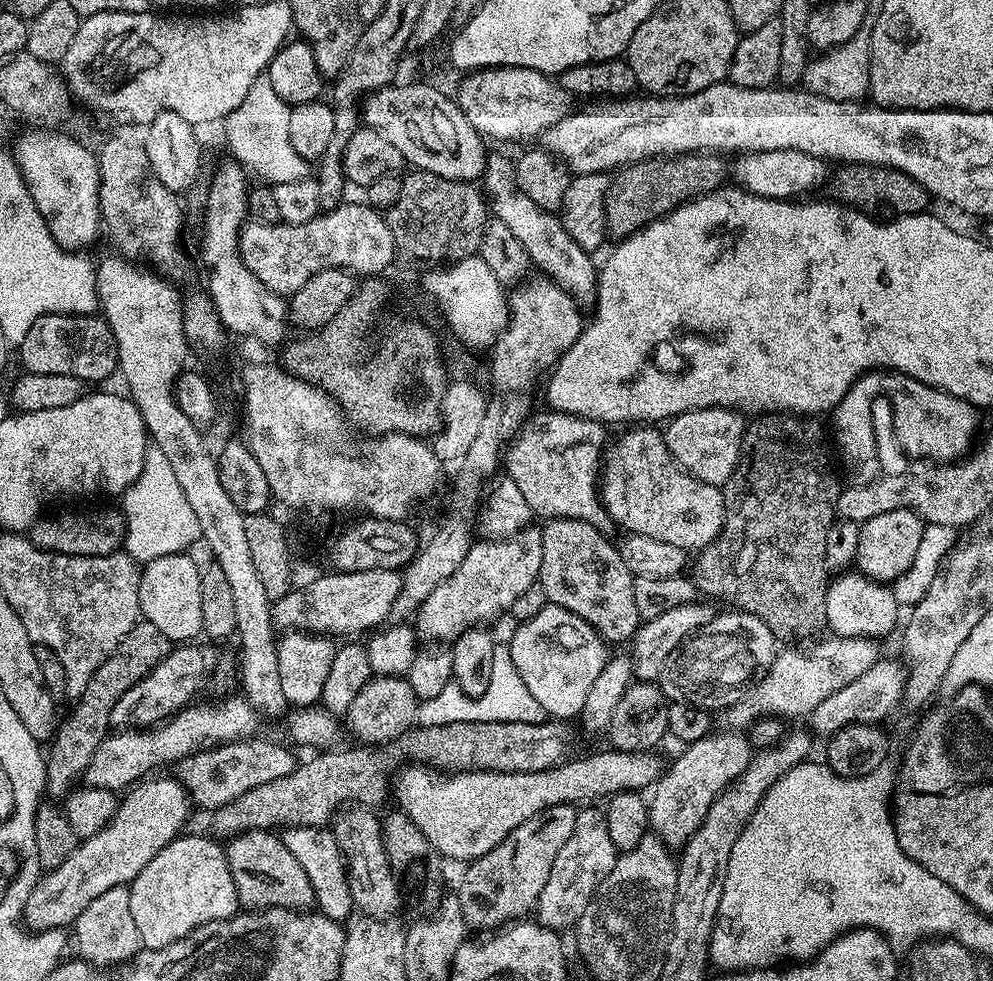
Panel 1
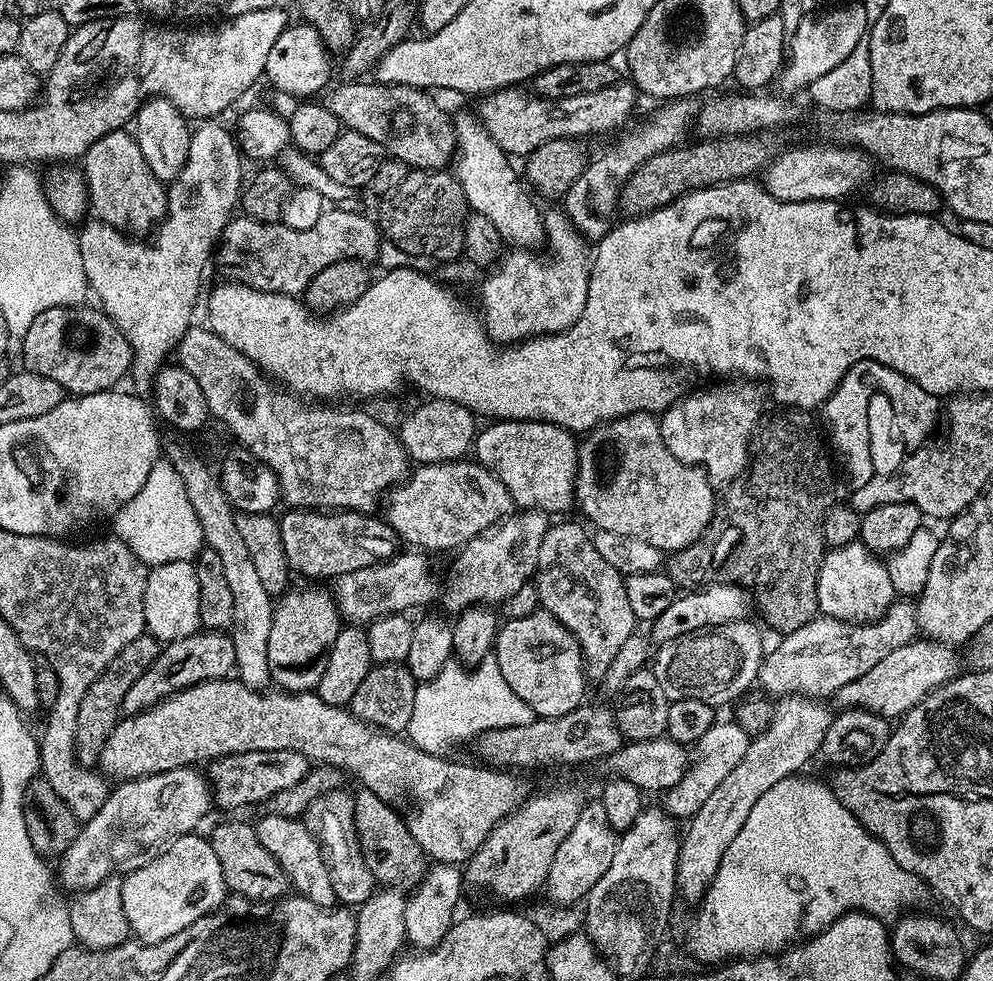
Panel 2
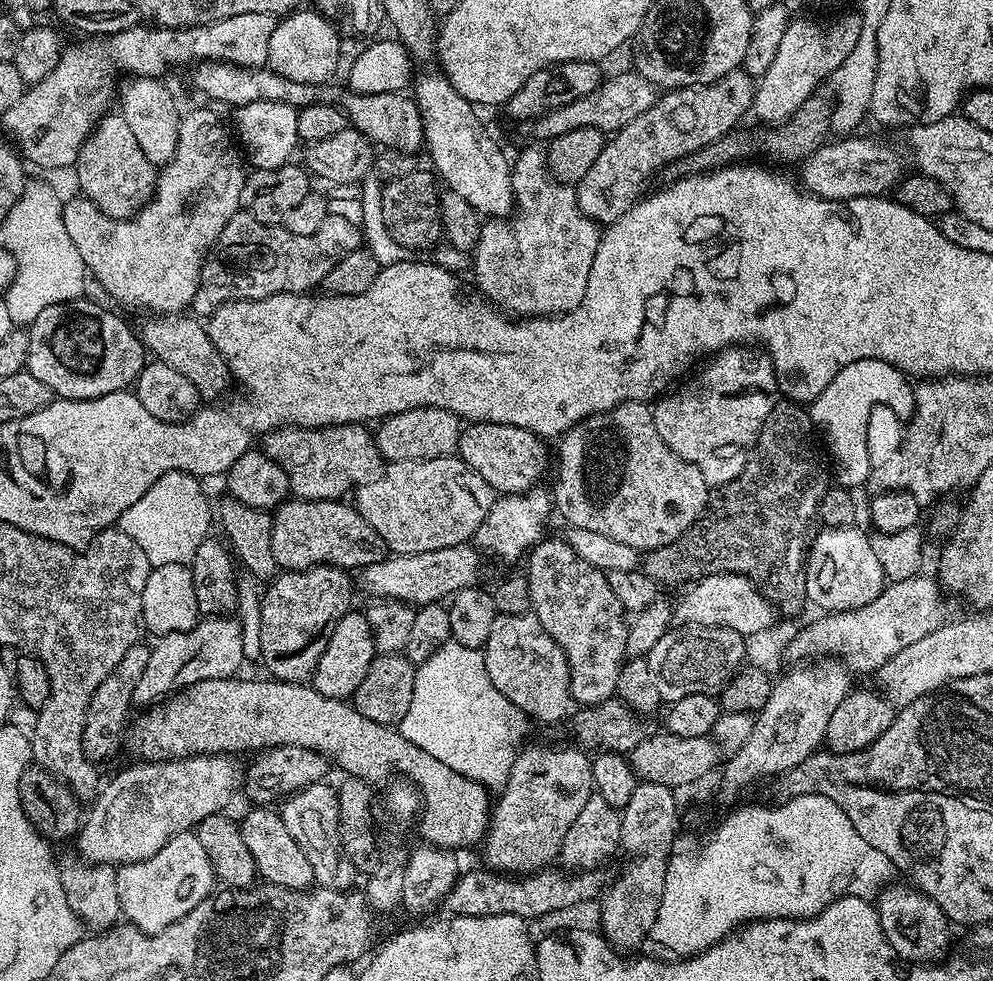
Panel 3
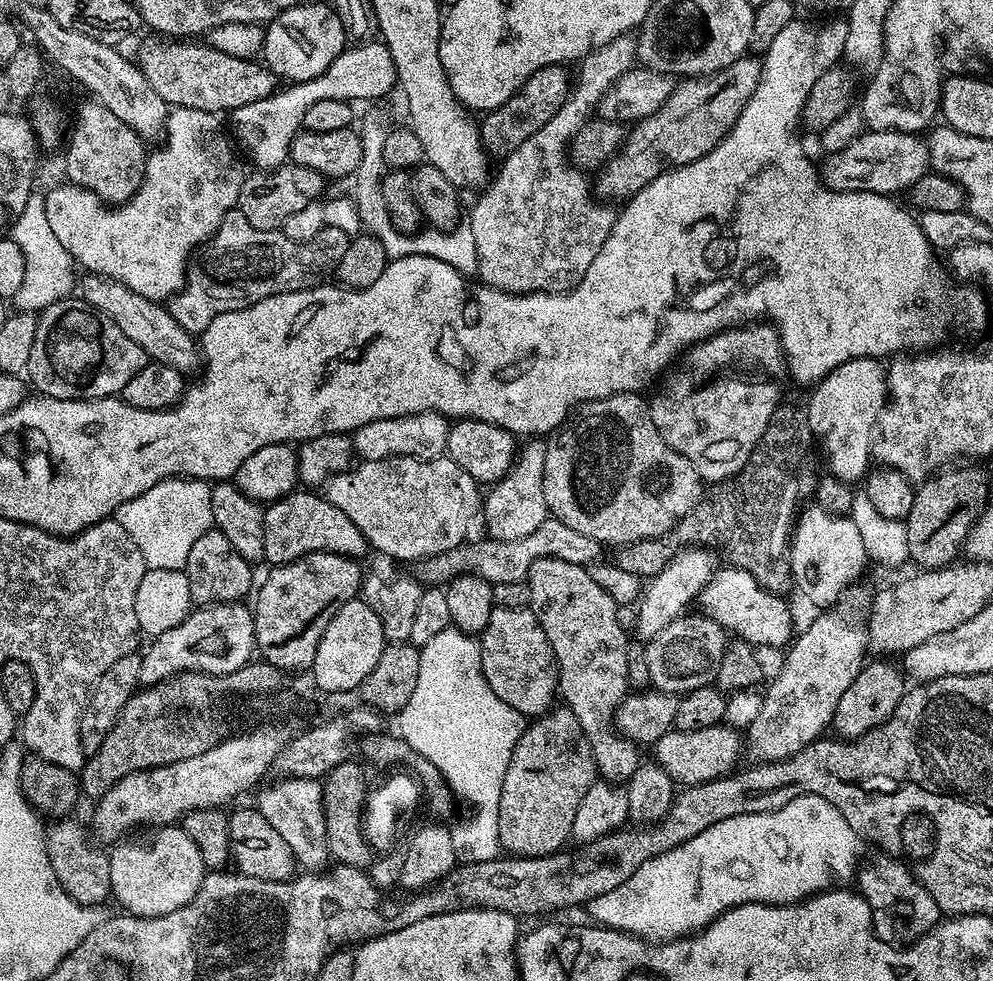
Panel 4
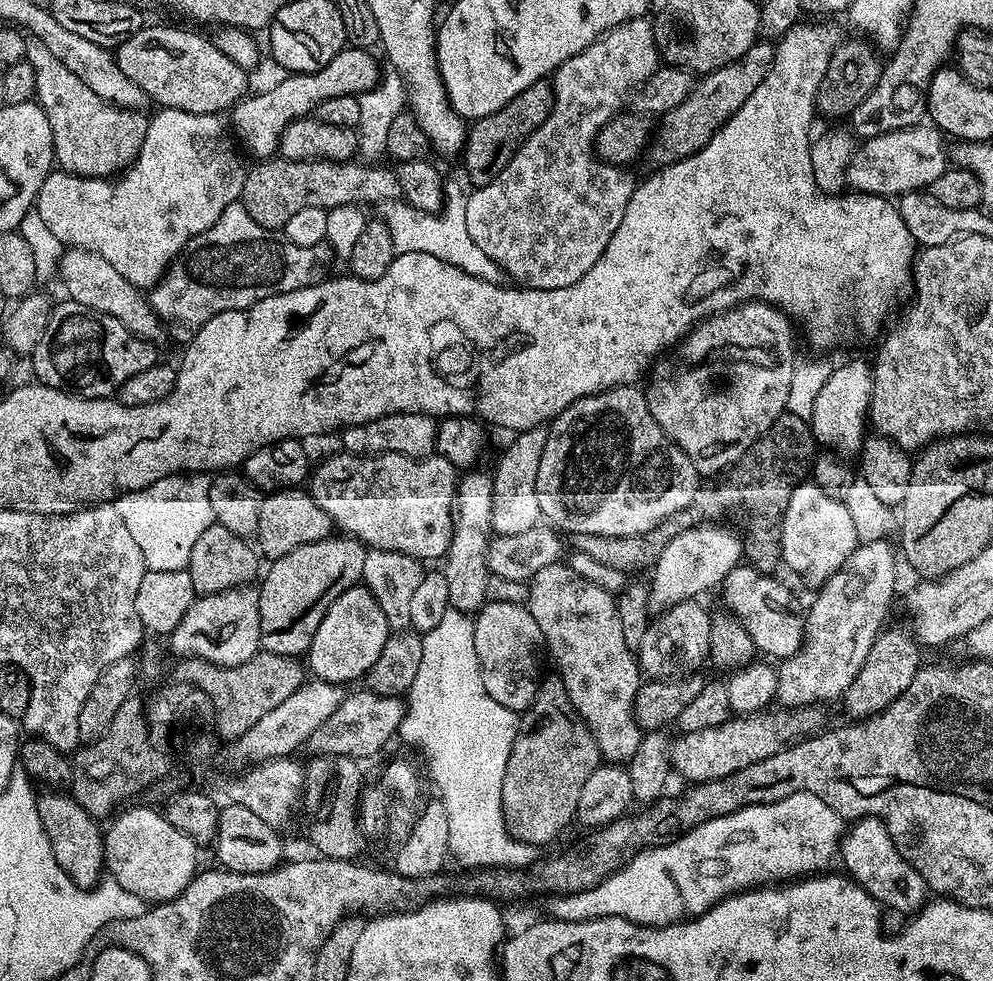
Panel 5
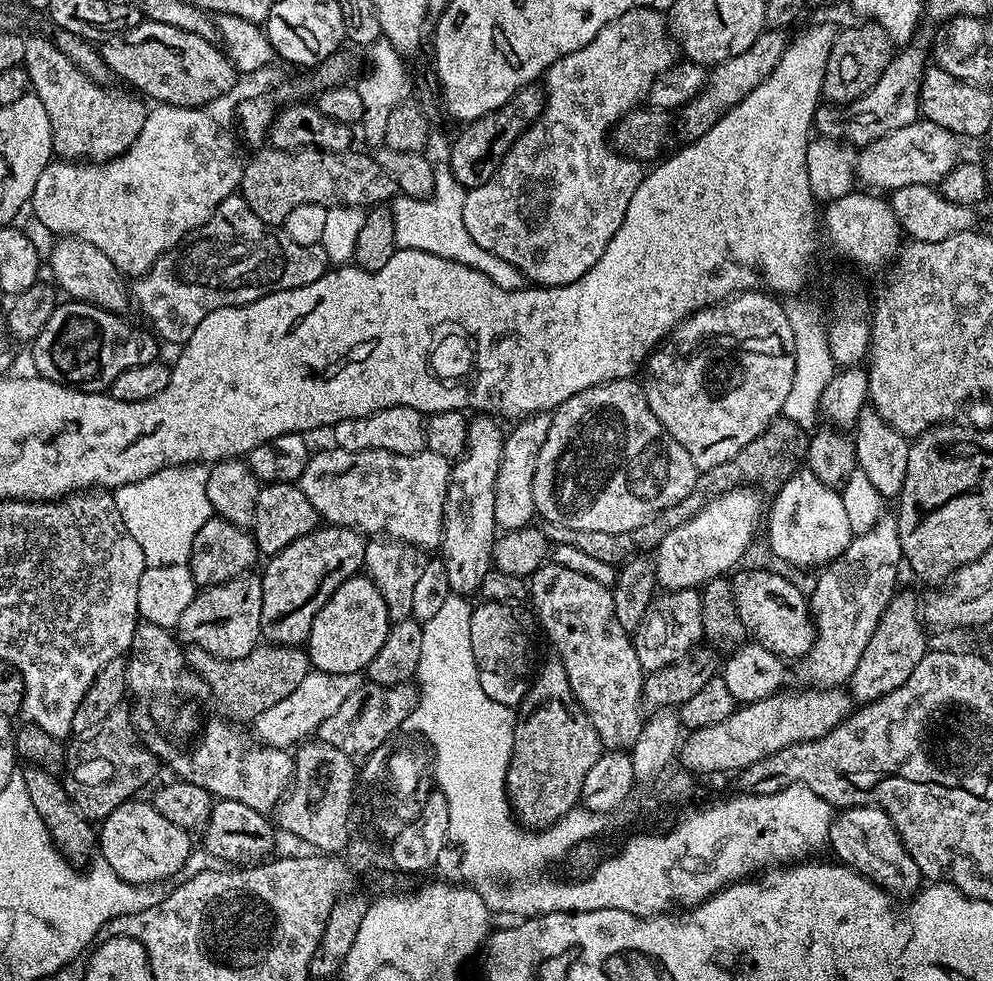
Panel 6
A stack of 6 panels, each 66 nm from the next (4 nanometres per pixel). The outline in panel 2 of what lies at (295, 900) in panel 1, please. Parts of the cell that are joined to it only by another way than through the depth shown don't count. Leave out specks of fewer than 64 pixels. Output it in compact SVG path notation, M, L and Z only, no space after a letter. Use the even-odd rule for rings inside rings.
M228 820L210 833L214 854L222 865L225 889L248 900L278 900L289 891L288 875L278 866L274 854L262 846L256 837L256 829L244 820Z

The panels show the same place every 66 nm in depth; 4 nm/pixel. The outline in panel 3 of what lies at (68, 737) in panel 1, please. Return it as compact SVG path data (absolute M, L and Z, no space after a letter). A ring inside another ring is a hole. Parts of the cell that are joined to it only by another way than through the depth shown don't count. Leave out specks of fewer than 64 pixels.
M142 642L126 650L121 661L99 683L98 689L91 696L82 732L82 748L91 762L99 763L101 762L100 760L108 757L113 752L118 742L117 733L125 729L129 719L127 712L129 709L131 710L133 705L134 686L138 684L139 679L142 678L143 671L146 670L150 652L151 649Z

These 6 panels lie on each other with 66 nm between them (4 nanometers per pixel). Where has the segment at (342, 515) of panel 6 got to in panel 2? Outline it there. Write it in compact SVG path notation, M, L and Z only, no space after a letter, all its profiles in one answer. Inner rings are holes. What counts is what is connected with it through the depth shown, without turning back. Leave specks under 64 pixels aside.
M468 458L450 460L443 464L421 464L403 483L391 489L388 498L388 525L405 545L416 550L427 550L429 553L436 552L439 548L459 549L482 530L504 519L514 508L511 495L495 473Z

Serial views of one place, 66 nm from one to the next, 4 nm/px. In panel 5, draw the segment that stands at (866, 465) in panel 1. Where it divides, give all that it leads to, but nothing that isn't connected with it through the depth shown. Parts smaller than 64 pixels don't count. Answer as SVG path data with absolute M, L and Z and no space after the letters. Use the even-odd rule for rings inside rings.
M852 360L841 368L833 367L826 383L814 402L814 410L809 423L817 443L829 442L835 453L857 455L863 447L868 430L868 408L872 397L872 370L860 360Z

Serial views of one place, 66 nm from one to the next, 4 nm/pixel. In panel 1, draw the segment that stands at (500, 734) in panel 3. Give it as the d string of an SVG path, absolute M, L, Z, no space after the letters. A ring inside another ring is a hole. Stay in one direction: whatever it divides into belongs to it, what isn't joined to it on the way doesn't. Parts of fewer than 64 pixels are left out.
M498 646L492 655L489 685L481 696L467 696L456 683L447 684L429 700L419 701L418 720L423 726L442 726L450 722L474 722L475 720L497 720L498 722L542 722L546 715L537 699L526 690L511 660L508 646Z

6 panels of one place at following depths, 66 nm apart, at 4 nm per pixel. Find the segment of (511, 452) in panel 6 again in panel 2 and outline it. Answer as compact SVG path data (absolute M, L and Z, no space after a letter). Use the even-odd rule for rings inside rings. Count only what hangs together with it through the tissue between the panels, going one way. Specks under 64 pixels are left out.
M516 510L463 545L452 568L452 577L442 588L443 611L459 614L473 606L503 605L506 597L535 577L538 549L549 526L547 512Z

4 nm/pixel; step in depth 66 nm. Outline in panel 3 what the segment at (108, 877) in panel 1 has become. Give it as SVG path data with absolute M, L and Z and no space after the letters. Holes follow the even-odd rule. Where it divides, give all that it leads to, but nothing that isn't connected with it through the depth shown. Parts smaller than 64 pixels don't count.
M231 755L133 763L99 789L76 835L77 855L87 864L119 866L146 861L178 833L225 811L242 782L242 768Z

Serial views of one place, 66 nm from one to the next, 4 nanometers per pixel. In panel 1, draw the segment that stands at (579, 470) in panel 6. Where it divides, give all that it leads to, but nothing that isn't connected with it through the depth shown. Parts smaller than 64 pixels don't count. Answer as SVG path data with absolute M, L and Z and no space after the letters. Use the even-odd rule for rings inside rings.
M628 426L620 432L616 437L614 435L607 441L603 448L603 455L600 458L599 466L599 499L603 504L613 525L624 527L625 533L633 532L634 534L646 534L646 538L658 538L658 542L671 542L672 545L678 546L685 550L699 550L707 546L724 528L724 493L717 485L707 484L701 480L697 480L695 476L691 476L685 472L683 468L677 464L675 458L670 454L670 450L664 441L663 431L656 426Z

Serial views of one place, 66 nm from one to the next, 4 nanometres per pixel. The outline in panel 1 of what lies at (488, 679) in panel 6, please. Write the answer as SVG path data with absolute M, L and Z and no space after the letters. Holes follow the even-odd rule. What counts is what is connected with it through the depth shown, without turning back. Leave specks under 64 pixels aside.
M549 603L534 618L521 621L516 628L508 647L526 690L537 699L545 715L559 720L577 717L586 694L610 659L603 637L580 615Z

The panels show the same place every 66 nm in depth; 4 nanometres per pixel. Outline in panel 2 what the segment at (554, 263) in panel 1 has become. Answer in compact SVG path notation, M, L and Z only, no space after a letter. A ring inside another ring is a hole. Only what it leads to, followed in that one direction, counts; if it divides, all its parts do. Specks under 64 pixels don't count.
M460 112L457 116L455 114L454 125L456 151L454 175L466 194L469 209L478 215L485 215L494 222L501 239L512 243L509 245L524 250L539 249L546 240L544 218L541 209L536 209L528 197L529 189L517 165L516 168L512 165L515 163L508 153L502 150L502 146L498 146L498 142L494 142L492 135L484 129L483 124L473 113L472 116L468 112Z

